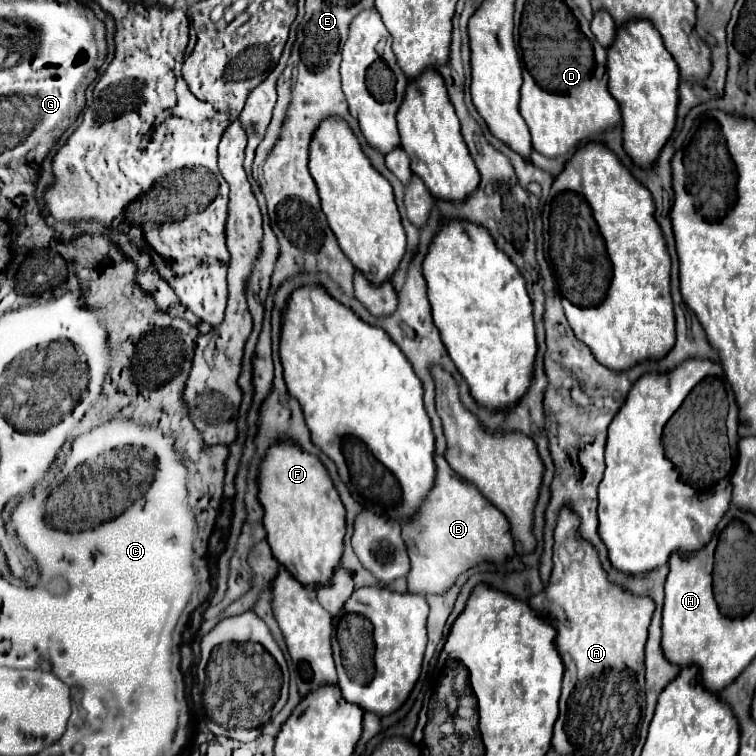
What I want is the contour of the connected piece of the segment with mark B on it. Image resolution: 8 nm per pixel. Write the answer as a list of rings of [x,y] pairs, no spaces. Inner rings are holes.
[[[436,453],[434,461],[436,477],[432,489],[420,509],[410,519],[402,521],[402,539],[410,557],[410,571],[406,575],[408,591],[424,591],[424,595],[442,595],[460,573],[478,561],[502,563],[506,557],[514,555],[514,541],[506,517],[490,505],[472,483],[456,475],[442,455]]]

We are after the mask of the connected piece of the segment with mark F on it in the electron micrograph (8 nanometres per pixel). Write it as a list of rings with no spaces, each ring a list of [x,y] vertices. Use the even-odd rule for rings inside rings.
[[[288,439],[278,441],[260,461],[258,501],[264,509],[262,523],[266,529],[266,541],[270,543],[278,563],[302,585],[314,587],[320,581],[328,581],[332,569],[340,565],[346,533],[346,509],[322,461]],[[298,525],[302,525],[302,543],[296,543]]]

